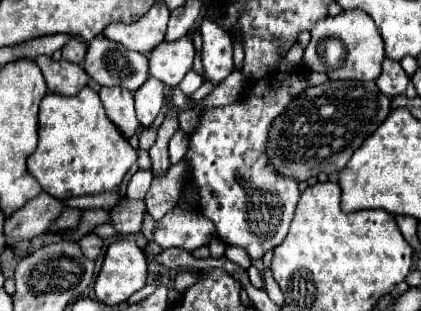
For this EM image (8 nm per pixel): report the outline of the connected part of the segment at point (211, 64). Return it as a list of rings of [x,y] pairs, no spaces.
[[[205,19],[201,23],[201,37],[203,37],[203,67],[207,73],[207,81],[215,85],[221,83],[227,75],[233,73],[233,41],[231,35],[221,29],[217,23]]]

